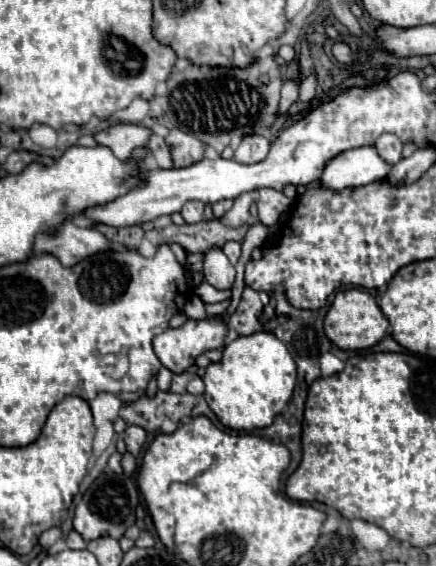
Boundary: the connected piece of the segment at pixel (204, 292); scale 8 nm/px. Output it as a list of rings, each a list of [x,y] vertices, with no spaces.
[[[203,281],[201,285],[197,285],[195,293],[197,293],[197,297],[203,303],[219,303],[219,301],[225,301],[225,299],[231,297],[231,291],[219,291],[213,285],[209,285],[207,281]]]

